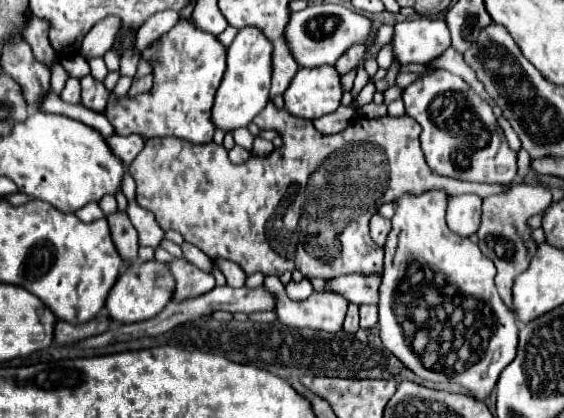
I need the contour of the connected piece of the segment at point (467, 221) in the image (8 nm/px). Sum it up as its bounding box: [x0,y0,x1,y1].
[447,195,481,237]

